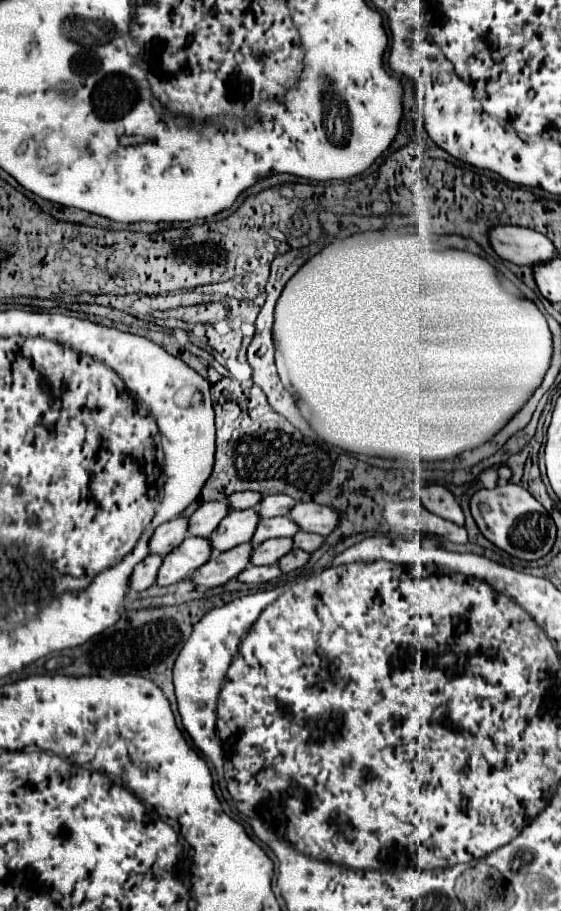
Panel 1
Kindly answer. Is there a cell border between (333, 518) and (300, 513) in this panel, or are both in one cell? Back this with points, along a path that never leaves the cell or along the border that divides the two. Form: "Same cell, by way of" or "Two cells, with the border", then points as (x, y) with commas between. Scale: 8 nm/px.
Same cell, by way of (315, 518)

